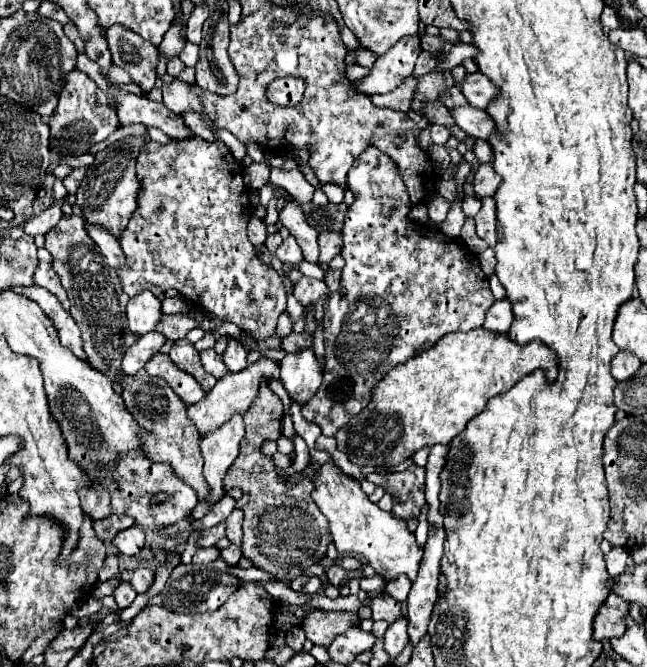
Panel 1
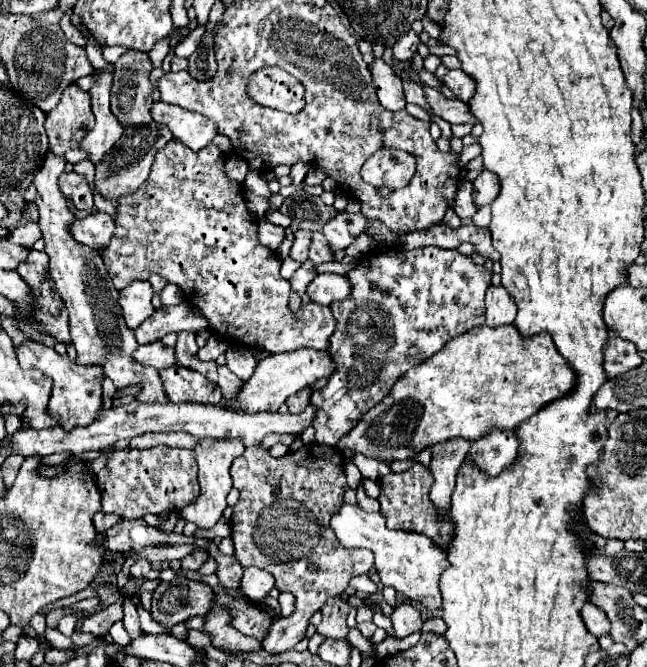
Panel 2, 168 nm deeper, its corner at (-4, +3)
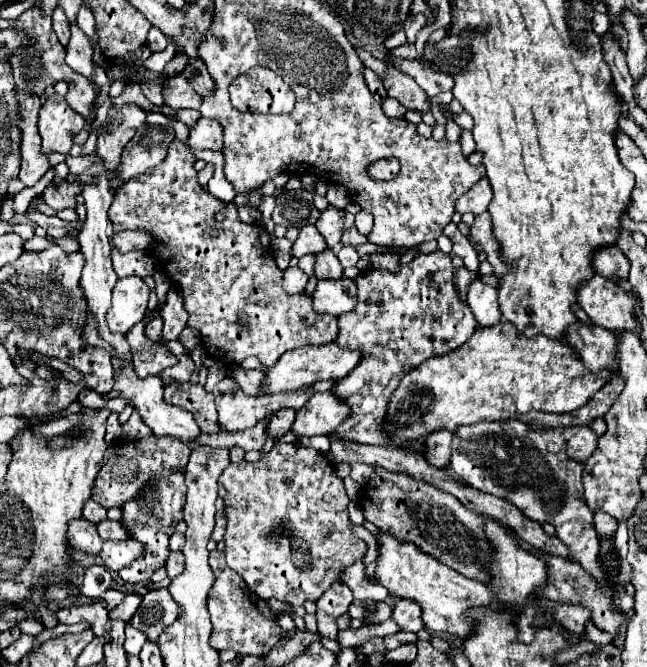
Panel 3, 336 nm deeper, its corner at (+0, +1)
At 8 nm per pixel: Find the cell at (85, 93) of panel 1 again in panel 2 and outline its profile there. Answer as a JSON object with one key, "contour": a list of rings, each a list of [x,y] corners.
{"contour":[[[69,85],[57,107],[47,113],[45,131],[49,137],[49,147],[53,153],[65,153],[67,149],[77,149],[77,141],[85,137],[95,125],[95,117],[89,105],[89,93],[81,91],[77,85]]]}

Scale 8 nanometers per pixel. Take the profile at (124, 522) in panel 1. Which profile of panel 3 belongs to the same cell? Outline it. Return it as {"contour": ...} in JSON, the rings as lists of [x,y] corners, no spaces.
{"contour":[[[89,499],[89,501],[85,503],[85,507],[83,507],[83,517],[85,517],[89,523],[97,525],[97,523],[101,523],[101,521],[107,519],[107,509]]]}

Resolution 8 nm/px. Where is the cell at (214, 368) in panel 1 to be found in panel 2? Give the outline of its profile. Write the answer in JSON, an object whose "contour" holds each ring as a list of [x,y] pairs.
{"contour":[[[221,365],[219,367],[219,381],[217,381],[217,385],[221,387],[225,399],[233,399],[233,395],[241,389],[243,381],[235,373],[231,373],[225,365]]]}

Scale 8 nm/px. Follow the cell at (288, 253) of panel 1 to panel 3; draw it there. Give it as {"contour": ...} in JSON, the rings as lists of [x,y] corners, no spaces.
{"contour":[[[305,225],[301,231],[299,231],[299,237],[297,241],[293,243],[293,249],[291,249],[291,255],[293,257],[303,257],[303,255],[309,255],[309,253],[319,253],[323,251],[327,245],[325,245],[325,239],[321,237],[321,233],[317,231],[315,225]]]}

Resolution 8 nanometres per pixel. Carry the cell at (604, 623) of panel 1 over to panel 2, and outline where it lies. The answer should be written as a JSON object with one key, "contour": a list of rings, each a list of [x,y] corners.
{"contour":[[[585,603],[583,609],[581,609],[581,619],[583,619],[585,627],[589,629],[589,633],[593,633],[595,637],[609,635],[609,619],[607,619],[605,613],[601,613],[601,609],[597,609],[595,605]]]}

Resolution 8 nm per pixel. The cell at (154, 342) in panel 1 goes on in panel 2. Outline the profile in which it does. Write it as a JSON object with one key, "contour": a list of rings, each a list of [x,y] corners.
{"contour":[[[153,341],[153,343],[147,343],[147,345],[139,345],[137,351],[133,353],[133,357],[135,357],[137,363],[151,365],[155,369],[165,369],[165,367],[171,367],[171,365],[177,363],[173,347],[167,347],[161,341]]]}

